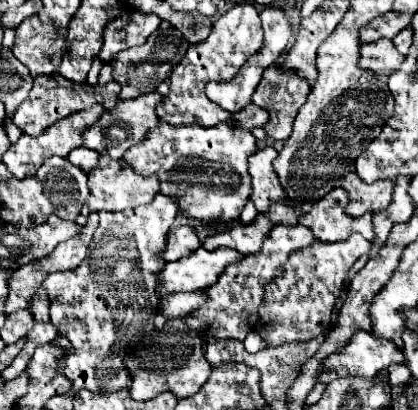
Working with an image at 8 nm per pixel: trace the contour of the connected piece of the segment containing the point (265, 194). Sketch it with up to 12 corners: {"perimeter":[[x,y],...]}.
{"perimeter":[[272,146],[248,158],[250,200],[258,212],[290,204],[272,170]]}

